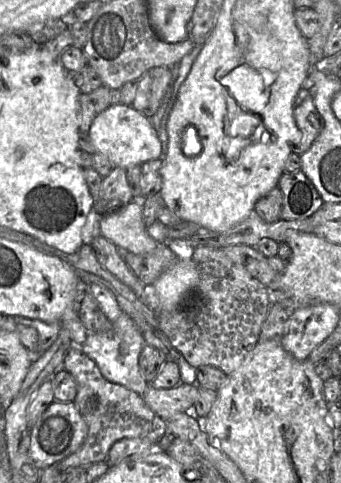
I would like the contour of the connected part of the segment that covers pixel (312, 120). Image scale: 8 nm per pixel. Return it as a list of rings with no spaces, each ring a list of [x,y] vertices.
[[[315,83],[308,97],[294,109],[295,122],[302,132],[302,139],[292,146],[291,151],[300,156],[312,146],[324,127],[324,120],[315,106],[317,90],[318,84]]]

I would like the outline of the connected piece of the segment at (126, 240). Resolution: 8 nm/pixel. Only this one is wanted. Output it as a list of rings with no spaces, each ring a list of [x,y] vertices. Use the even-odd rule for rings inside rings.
[[[133,199],[125,206],[101,215],[99,227],[101,235],[120,251],[146,254],[152,252],[158,244],[147,232],[140,199]]]

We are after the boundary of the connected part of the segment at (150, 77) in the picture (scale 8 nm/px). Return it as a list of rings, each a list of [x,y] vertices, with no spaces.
[[[156,67],[147,71],[137,80],[136,97],[133,108],[149,119],[158,110],[172,81],[172,68]]]

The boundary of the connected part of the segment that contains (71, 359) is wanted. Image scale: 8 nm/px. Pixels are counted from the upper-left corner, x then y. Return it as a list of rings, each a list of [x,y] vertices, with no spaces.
[[[73,345],[68,350],[63,367],[77,383],[74,403],[87,424],[87,436],[74,453],[57,463],[59,467],[79,467],[105,461],[113,444],[123,438],[148,438],[152,442],[158,442],[165,435],[166,421],[149,408],[142,395],[122,384],[107,380],[95,360],[80,346]]]

